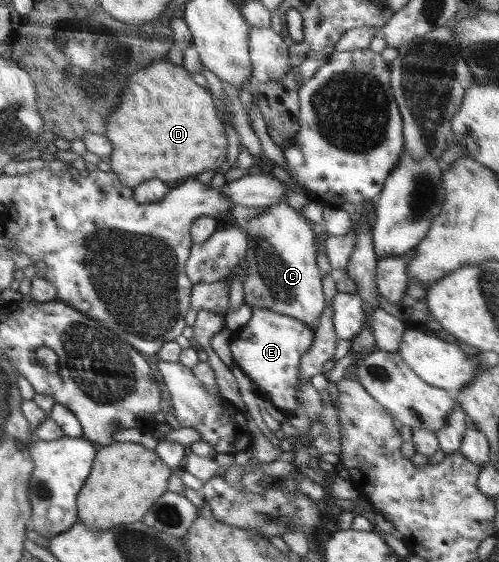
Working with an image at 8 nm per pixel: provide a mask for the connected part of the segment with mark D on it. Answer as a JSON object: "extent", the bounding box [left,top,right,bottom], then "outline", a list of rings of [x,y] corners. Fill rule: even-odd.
{"extent":[105,59,227,189],"outline":[[[161,59],[151,61],[149,65],[138,69],[127,78],[121,103],[111,111],[105,124],[105,136],[113,145],[109,156],[112,172],[127,189],[153,178],[164,182],[175,182],[183,177],[190,179],[204,171],[216,169],[226,162],[227,136],[217,115],[212,95],[205,87],[195,83],[189,74],[182,66]]]}

